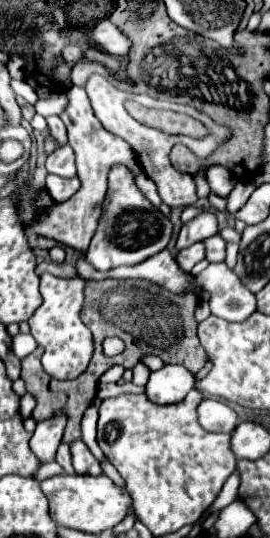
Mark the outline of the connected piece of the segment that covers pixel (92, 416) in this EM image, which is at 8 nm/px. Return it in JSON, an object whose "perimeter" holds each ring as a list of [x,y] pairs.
{"perimeter":[[[94,397],[90,401],[90,405],[86,407],[84,411],[84,417],[82,417],[82,439],[90,445],[90,451],[94,453],[94,457],[98,461],[104,459],[104,453],[98,449],[98,443],[96,443],[96,421],[98,421],[98,407],[100,407],[100,399]]]}

